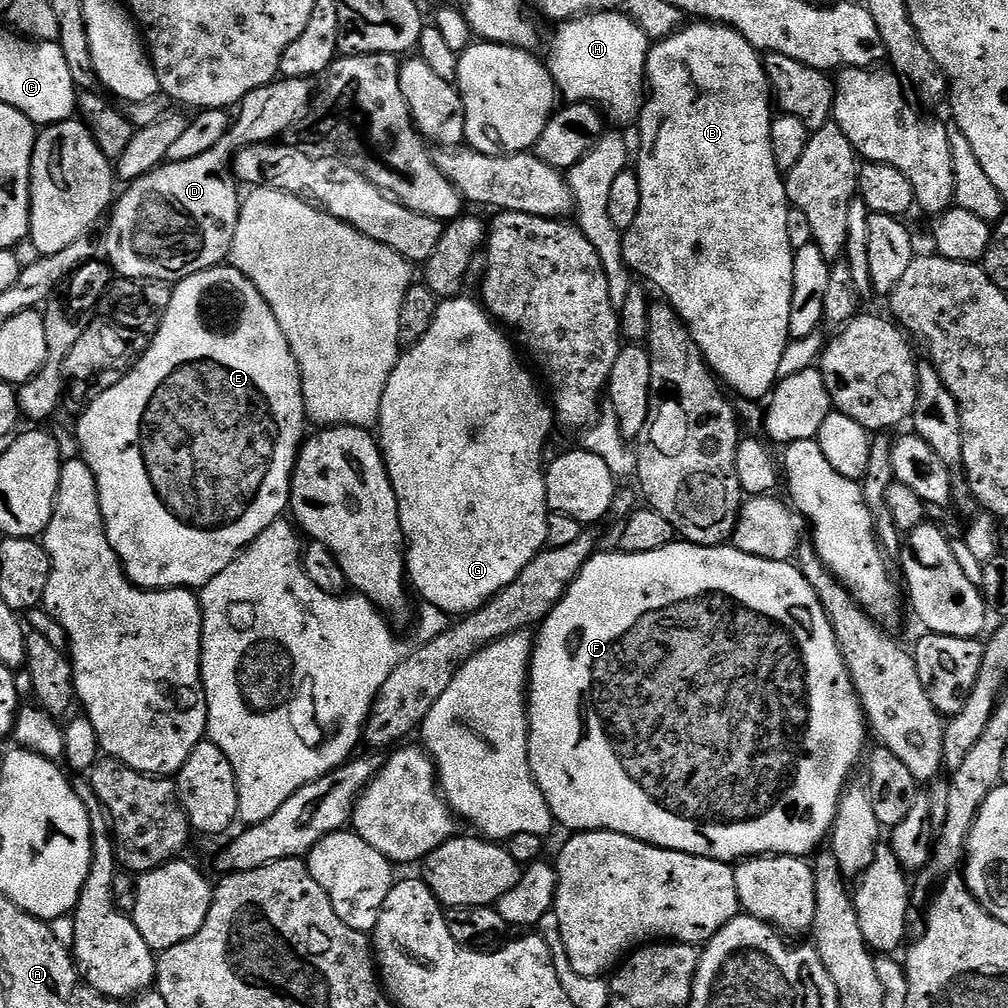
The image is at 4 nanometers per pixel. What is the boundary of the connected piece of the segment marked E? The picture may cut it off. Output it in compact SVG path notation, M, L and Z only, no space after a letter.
M231 266L208 268L204 272L199 272L198 274L188 276L186 279L179 281L172 289L170 306L162 318L160 329L156 331L155 336L151 337L148 349L144 351L143 358L128 371L126 378L122 378L122 382L118 382L110 390L101 392L100 397L98 397L93 404L87 405L87 407L79 413L79 416L80 421L76 424L76 440L80 443L79 455L90 466L90 470L96 479L96 485L100 491L100 513L104 519L104 528L108 531L110 546L116 551L116 556L120 559L120 563L123 564L124 572L128 575L128 579L131 580L136 587L147 588L149 590L159 590L162 588L191 588L193 590L202 590L215 576L222 574L222 570L226 570L226 566L230 566L235 562L237 556L239 556L248 545L256 541L258 534L262 534L275 520L281 519L281 517L289 511L290 501L292 499L292 472L296 468L296 458L300 455L301 447L306 439L304 427L309 427L310 424L308 412L304 408L304 391L302 390L302 382L300 381L298 362L286 342L286 334L282 330L282 326L278 326L278 318L274 318L274 310L270 310L266 298L262 298L262 294L254 286L254 282L250 278L246 278L242 275L238 269Z

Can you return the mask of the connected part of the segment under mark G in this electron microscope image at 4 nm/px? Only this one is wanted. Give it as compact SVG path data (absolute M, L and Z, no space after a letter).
M445 299L436 309L430 330L418 343L411 345L410 350L401 355L400 361L390 374L390 382L386 382L378 423L380 451L384 453L384 465L394 486L394 494L398 498L398 514L406 545L407 579L414 592L416 587L416 592L424 604L432 604L438 610L449 614L455 612L467 614L481 608L503 588L510 586L510 582L514 582L514 578L518 578L518 574L522 574L522 570L530 566L532 559L544 551L546 547L544 524L540 522L532 524L532 488L539 489L543 485L544 472L542 464L540 468L540 459L544 456L544 439L551 434L552 424L554 425L553 405L546 399L545 393L544 396L540 393L535 378L524 369L523 362L516 357L517 349L513 341L501 331L497 321L488 315L483 303L475 299L474 301L464 299Z

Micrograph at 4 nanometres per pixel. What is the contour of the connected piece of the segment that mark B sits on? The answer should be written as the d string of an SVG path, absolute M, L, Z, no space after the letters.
M692 22L692 25L690 24L691 23L681 27L664 40L655 41L648 51L646 99L638 121L638 129L640 128L640 165L635 165L634 168L636 175L640 177L642 206L638 210L638 218L634 218L634 226L630 226L623 233L624 261L627 264L627 267L631 269L637 277L639 277L639 275L645 276L645 278L648 279L662 295L664 295L661 297L663 297L667 303L671 304L673 310L684 319L684 325L690 330L694 342L700 347L700 353L704 356L705 362L708 364L708 367L712 369L713 373L715 373L729 389L732 387L738 395L744 396L740 398L743 398L748 402L756 402L759 401L759 396L767 397L772 389L776 387L782 376L780 367L784 364L784 351L787 350L788 344L790 345L788 331L790 330L790 302L792 301L792 283L794 282L794 243L792 244L792 236L788 233L788 212L790 213L788 190L785 177L778 170L778 166L774 162L774 150L770 146L770 126L774 119L774 97L770 91L768 75L764 69L764 61L761 53L757 52L754 46L750 46L750 42L746 42L746 38L742 38L742 34L738 34L733 28L728 28L724 24L713 24L711 22Z

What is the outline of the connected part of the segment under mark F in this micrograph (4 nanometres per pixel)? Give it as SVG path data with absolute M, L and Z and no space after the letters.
M673 542L662 550L650 550L650 554L630 554L613 550L613 552L597 551L586 562L586 566L576 575L576 580L568 587L568 593L554 606L554 610L539 625L540 637L537 635L532 649L532 667L528 669L528 757L530 770L546 798L552 811L552 819L557 825L565 824L578 832L617 832L633 836L656 848L665 848L675 852L685 852L691 856L701 856L711 860L725 862L743 862L758 856L799 856L808 858L821 847L820 843L829 839L832 825L836 823L836 812L840 808L840 797L849 783L848 775L852 767L860 760L860 751L864 748L864 730L866 719L859 694L851 680L851 672L844 664L842 650L836 641L835 632L828 614L819 601L818 594L811 588L810 582L800 573L795 563L787 560L765 560L751 556L733 546L717 546L703 548L701 544Z

